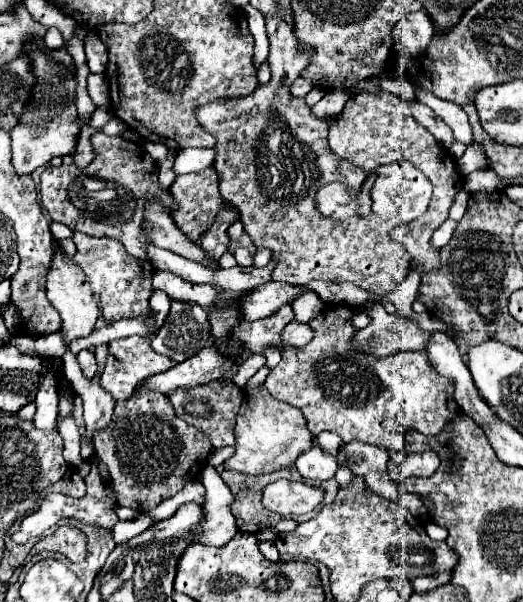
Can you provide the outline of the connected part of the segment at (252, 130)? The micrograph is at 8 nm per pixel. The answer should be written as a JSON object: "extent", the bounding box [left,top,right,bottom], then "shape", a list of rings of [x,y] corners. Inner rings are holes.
{"extent":[196,17,432,297],"shape":[[[266,17],[266,31],[268,31],[268,39],[270,39],[270,55],[268,55],[268,59],[270,59],[272,79],[270,79],[266,85],[260,85],[252,95],[248,95],[248,97],[244,97],[244,99],[218,99],[216,103],[206,103],[206,107],[196,107],[196,119],[198,119],[198,123],[204,127],[204,131],[208,131],[210,135],[214,135],[214,139],[216,139],[216,147],[214,147],[214,151],[216,151],[216,155],[214,155],[214,169],[218,171],[218,177],[220,177],[220,193],[224,195],[226,201],[230,201],[232,205],[238,207],[238,211],[240,211],[240,221],[242,221],[242,225],[244,225],[244,231],[246,231],[248,237],[252,239],[254,247],[256,247],[256,249],[268,247],[268,249],[272,251],[272,261],[276,261],[276,267],[274,267],[274,271],[272,271],[272,279],[274,279],[274,281],[284,281],[284,283],[292,283],[292,285],[306,285],[306,283],[316,281],[316,279],[326,281],[326,283],[346,283],[346,281],[348,281],[348,283],[354,283],[356,287],[362,287],[364,291],[368,291],[368,293],[372,293],[372,295],[378,295],[378,297],[388,295],[388,293],[392,293],[392,291],[400,285],[400,281],[410,273],[410,255],[408,255],[408,251],[406,251],[400,243],[396,243],[396,241],[390,239],[390,231],[392,231],[396,225],[400,225],[400,223],[410,223],[410,221],[414,221],[418,215],[424,215],[424,213],[426,213],[428,203],[430,203],[430,199],[432,199],[432,183],[424,177],[424,173],[422,173],[420,169],[416,169],[416,167],[414,167],[412,163],[408,163],[408,161],[398,161],[398,163],[392,163],[392,165],[384,165],[384,167],[376,169],[376,181],[371,193],[373,208],[372,214],[369,217],[364,219],[364,217],[356,215],[356,217],[344,219],[344,221],[340,221],[340,219],[324,219],[324,217],[320,215],[320,211],[316,211],[316,189],[320,189],[324,183],[340,181],[340,183],[344,183],[346,187],[350,188],[351,194],[355,194],[356,191],[360,189],[360,183],[362,183],[362,179],[364,179],[364,171],[358,169],[358,167],[354,167],[352,163],[340,159],[336,153],[330,151],[328,139],[326,139],[326,135],[328,135],[328,123],[326,123],[326,121],[320,121],[320,119],[314,119],[312,113],[310,113],[310,107],[304,103],[304,99],[294,97],[294,95],[290,93],[292,83],[300,77],[300,73],[304,71],[304,67],[310,63],[310,53],[312,53],[312,51],[306,49],[306,47],[302,47],[300,41],[296,39],[292,27],[286,25],[284,21],[276,19],[276,17]]]}

